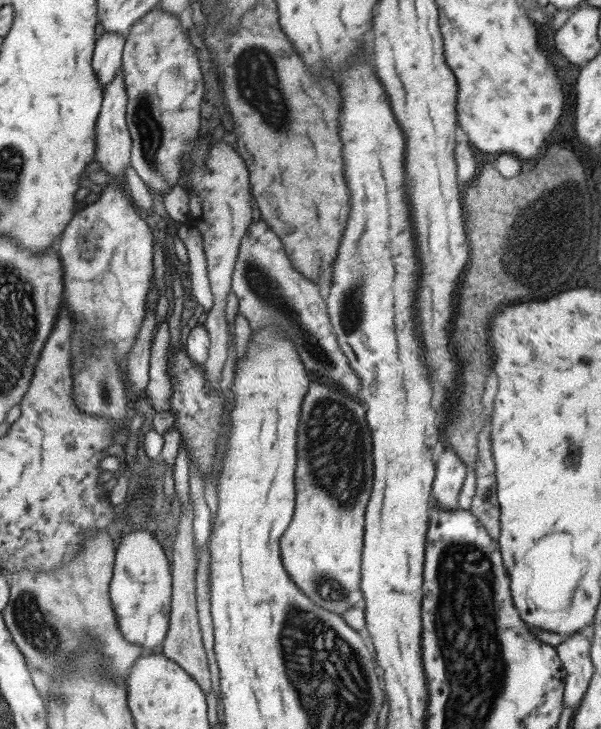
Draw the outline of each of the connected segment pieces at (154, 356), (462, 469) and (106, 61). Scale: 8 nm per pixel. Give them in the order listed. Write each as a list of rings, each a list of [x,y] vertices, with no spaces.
[[[164,320],[157,326],[150,344],[148,360],[148,382],[143,396],[159,412],[169,410],[169,395],[171,382],[167,374],[167,351],[169,351],[169,331]]]
[[[445,444],[443,452],[439,455],[435,466],[434,478],[431,486],[431,505],[435,504],[439,509],[455,511],[458,508],[458,495],[462,488],[466,474],[466,465],[459,460],[455,452]]]
[[[103,32],[95,41],[91,67],[97,75],[101,90],[105,89],[105,85],[113,79],[113,75],[117,75],[120,69],[124,37],[125,35]]]

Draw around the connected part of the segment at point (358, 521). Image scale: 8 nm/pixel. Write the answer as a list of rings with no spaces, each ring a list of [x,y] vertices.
[[[309,377],[295,437],[294,510],[278,540],[281,564],[291,582],[313,604],[339,616],[362,598],[359,581],[364,513],[374,476],[372,440],[364,416],[365,407],[360,400],[349,397],[338,387],[317,383]]]

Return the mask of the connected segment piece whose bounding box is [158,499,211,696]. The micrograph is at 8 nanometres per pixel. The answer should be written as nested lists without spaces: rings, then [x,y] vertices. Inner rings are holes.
[[[190,499],[186,506],[186,512],[180,512],[178,524],[176,526],[176,538],[171,550],[171,600],[170,600],[170,618],[168,629],[158,649],[169,660],[178,664],[193,680],[201,687],[205,696],[211,691],[211,682],[209,681],[209,668],[205,659],[203,645],[201,645],[201,635],[196,618],[196,605],[194,596],[194,569],[196,560],[193,548],[192,505]]]

